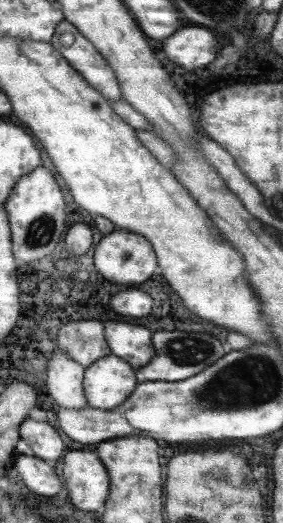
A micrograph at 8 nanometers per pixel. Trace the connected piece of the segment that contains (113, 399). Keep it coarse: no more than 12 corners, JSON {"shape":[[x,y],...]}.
{"shape":[[112,354],[84,368],[86,405],[116,408],[137,384]]}

